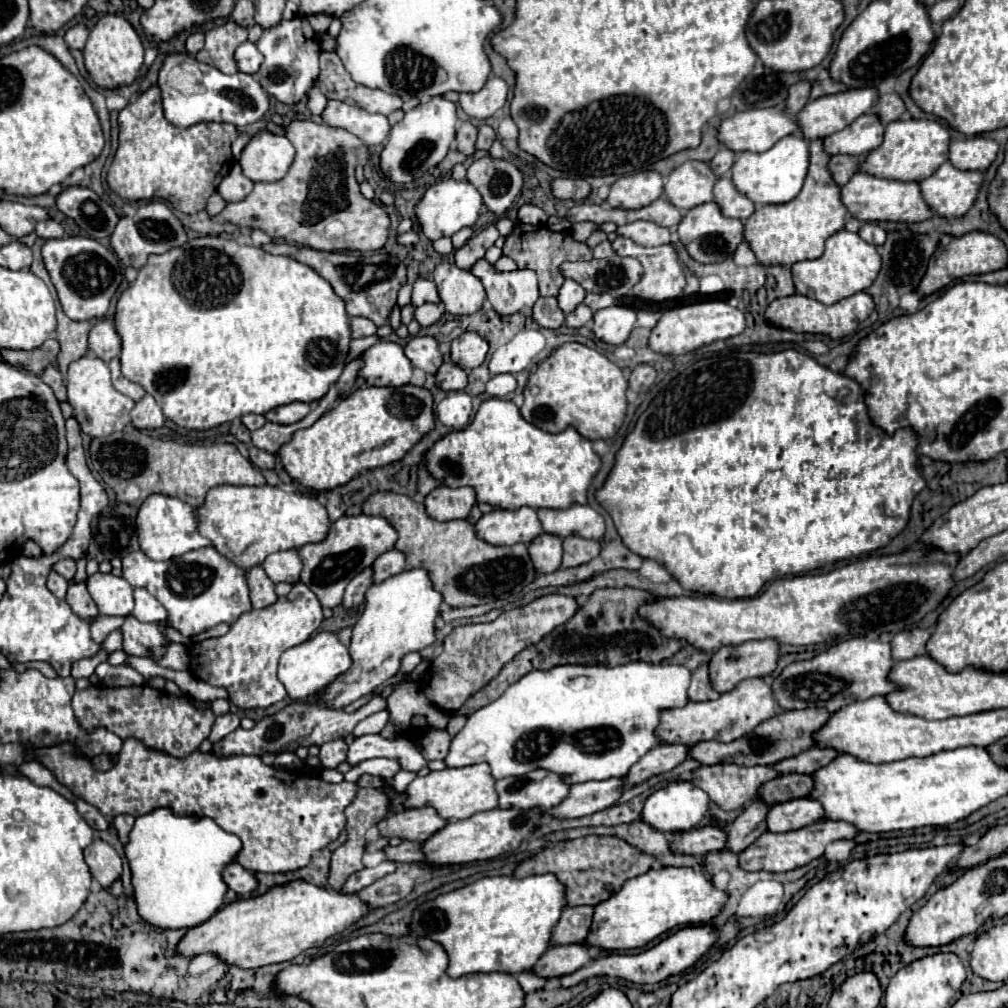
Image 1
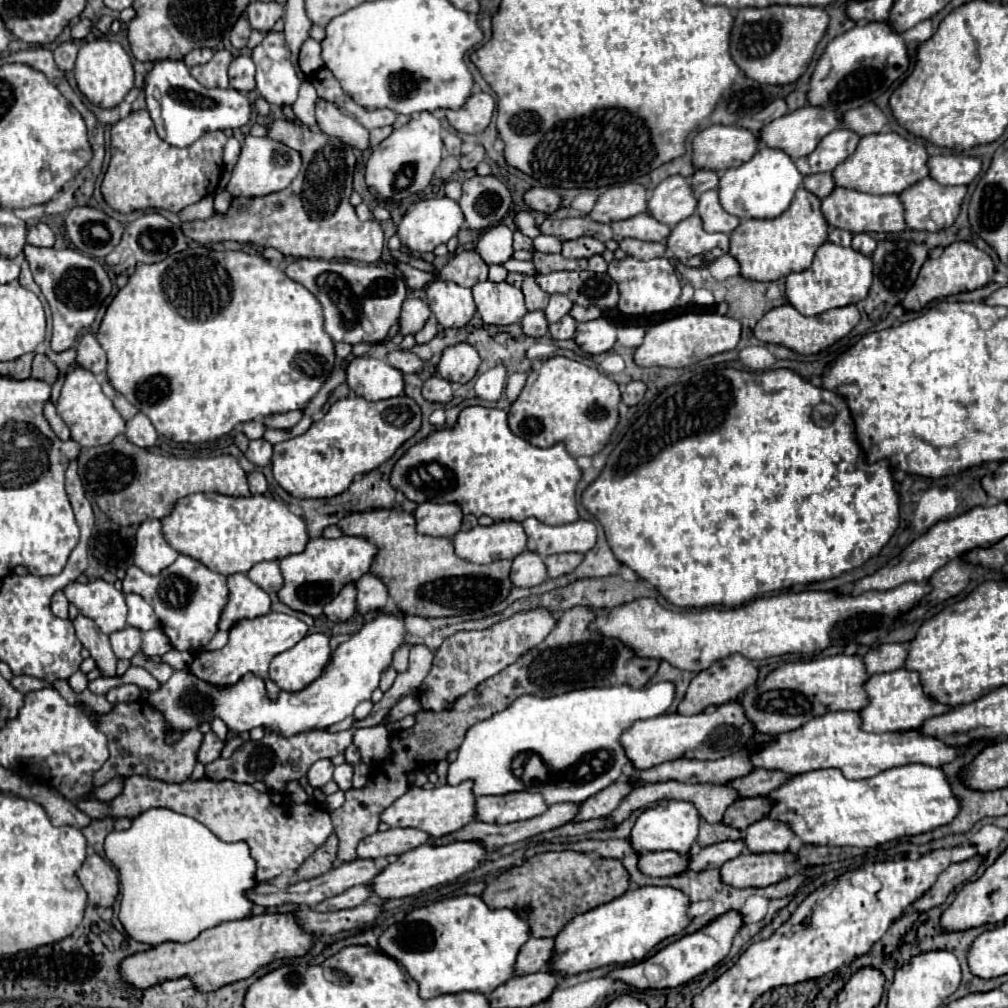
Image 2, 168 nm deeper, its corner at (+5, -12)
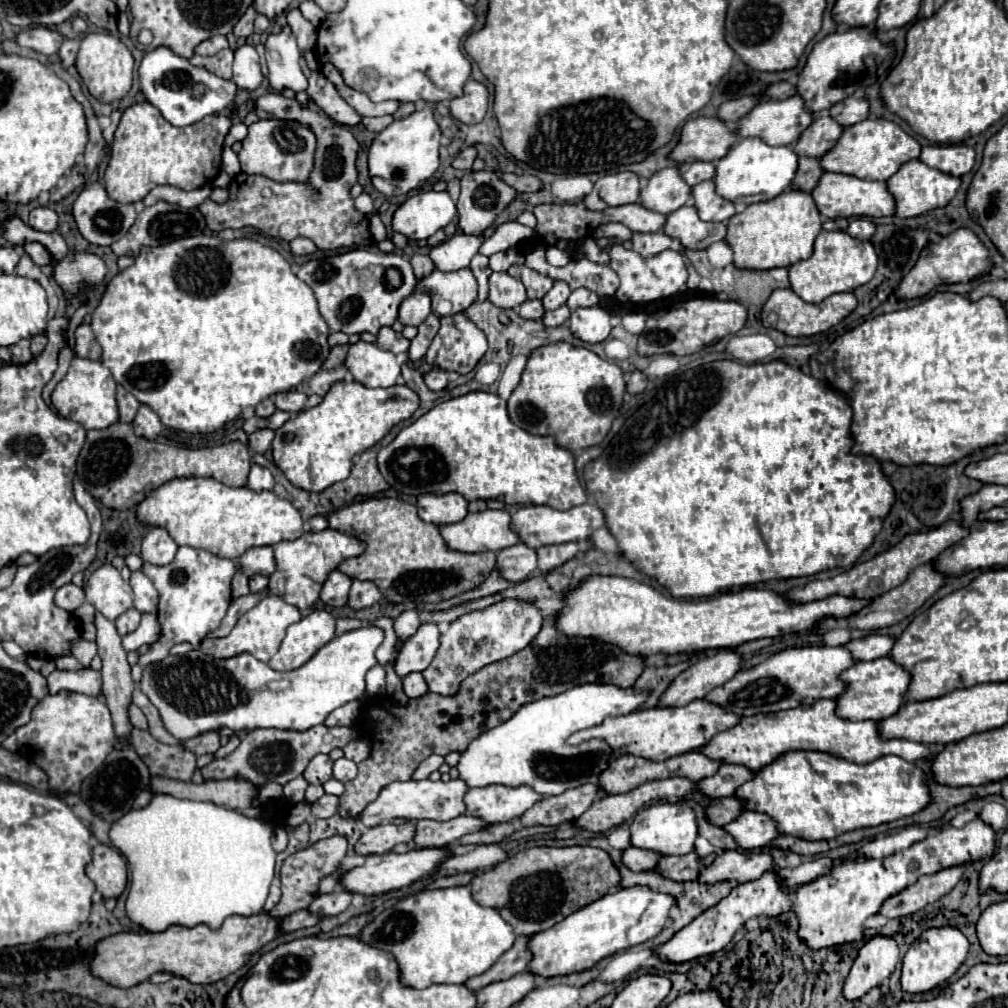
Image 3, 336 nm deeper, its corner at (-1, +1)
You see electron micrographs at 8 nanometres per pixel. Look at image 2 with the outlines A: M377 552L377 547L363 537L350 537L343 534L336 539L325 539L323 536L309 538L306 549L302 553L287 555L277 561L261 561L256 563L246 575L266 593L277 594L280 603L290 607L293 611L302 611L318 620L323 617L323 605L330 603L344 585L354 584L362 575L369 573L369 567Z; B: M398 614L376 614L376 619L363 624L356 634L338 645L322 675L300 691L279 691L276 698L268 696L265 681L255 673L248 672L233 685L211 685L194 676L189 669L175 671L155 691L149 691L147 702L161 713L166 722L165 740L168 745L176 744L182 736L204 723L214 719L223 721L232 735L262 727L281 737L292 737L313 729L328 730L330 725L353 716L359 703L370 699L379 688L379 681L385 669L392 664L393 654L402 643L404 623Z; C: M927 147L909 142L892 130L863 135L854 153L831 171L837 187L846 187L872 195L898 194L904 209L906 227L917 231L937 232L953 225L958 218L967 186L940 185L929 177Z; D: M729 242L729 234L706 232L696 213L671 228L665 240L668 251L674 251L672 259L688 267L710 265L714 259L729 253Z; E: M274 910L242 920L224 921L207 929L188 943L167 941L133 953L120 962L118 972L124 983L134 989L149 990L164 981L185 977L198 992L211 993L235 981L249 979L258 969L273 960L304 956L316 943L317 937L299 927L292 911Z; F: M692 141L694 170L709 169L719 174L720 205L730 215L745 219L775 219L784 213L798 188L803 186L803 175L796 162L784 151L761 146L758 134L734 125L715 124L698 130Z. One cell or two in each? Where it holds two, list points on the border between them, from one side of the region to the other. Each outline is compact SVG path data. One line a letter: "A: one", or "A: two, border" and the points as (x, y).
A: two, border (277, 561), (282, 578), (282, 584), (277, 593)
B: one
C: two, border (928, 176), (924, 176), (910, 184), (898, 194)
D: one
E: one
F: two, border (760, 145), (748, 160), (737, 166), (726, 168), (719, 174)

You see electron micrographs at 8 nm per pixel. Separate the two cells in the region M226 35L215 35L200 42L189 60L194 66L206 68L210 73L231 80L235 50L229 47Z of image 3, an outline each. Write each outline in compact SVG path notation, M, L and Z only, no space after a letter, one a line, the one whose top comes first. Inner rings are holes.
M226 35L208 37L204 42L200 42L200 44L196 46L194 52L200 56L214 56L214 54L217 54L220 50L229 48L229 42L226 38Z
M225 48L220 50L214 56L200 56L198 54L192 55L189 60L194 66L206 68L210 73L225 78L225 80L231 80L233 77L233 59L235 50L232 48Z

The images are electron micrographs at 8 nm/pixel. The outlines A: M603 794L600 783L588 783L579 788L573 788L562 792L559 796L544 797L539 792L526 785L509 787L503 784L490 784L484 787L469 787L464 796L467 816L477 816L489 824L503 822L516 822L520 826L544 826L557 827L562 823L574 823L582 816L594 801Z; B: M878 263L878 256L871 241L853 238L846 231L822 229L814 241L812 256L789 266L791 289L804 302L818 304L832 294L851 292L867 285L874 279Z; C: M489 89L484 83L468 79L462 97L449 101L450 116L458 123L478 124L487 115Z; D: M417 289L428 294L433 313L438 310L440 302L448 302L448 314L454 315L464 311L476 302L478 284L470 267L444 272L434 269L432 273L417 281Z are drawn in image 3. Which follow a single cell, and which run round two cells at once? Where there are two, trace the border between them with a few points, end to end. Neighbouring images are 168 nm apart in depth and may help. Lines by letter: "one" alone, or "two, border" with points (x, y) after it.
A: two, border (545, 797), (534, 803), (516, 820)
B: one
C: one
D: one

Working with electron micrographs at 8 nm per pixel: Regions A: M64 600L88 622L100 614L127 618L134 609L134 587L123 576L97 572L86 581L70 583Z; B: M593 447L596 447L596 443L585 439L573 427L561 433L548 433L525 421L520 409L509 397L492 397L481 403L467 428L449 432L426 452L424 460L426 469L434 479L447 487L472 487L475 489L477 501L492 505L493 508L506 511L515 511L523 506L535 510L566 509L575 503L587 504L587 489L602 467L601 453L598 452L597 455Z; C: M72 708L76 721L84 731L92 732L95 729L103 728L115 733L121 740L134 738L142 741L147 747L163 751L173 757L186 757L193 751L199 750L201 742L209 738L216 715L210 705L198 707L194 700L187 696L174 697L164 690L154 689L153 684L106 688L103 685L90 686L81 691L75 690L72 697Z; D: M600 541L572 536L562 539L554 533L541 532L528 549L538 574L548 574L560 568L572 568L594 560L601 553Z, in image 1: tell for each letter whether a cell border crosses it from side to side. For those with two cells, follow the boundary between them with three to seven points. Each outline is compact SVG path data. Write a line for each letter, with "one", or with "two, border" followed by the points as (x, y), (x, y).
A: two, border (86, 581), (86, 589), (99, 614)
B: one
C: one
D: two, border (563, 539), (562, 553), (562, 567)

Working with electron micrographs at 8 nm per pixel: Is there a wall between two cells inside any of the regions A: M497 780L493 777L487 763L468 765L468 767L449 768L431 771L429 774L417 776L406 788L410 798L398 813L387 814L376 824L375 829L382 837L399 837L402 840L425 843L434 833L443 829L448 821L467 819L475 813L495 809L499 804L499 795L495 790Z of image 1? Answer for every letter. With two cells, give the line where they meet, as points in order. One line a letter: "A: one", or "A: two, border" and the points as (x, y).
A: two, border (404, 808), (429, 805), (447, 821)

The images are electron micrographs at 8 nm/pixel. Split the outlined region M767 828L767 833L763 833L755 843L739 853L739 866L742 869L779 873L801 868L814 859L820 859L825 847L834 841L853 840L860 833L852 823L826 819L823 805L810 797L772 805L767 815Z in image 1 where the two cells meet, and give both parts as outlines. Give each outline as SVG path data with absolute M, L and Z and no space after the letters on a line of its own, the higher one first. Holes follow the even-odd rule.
M803 797L772 805L771 812L767 815L767 828L771 832L786 833L824 819L826 817L823 805L815 799Z
M824 819L813 825L808 825L796 831L787 831L786 833L771 832L763 833L755 843L749 845L745 851L739 853L739 866L742 869L768 872L787 872L793 869L804 867L814 859L820 859L825 851L825 847L834 841L853 840L860 831L852 823L847 821L832 821Z

